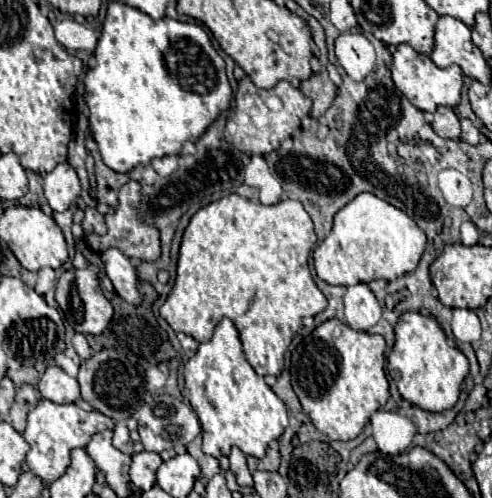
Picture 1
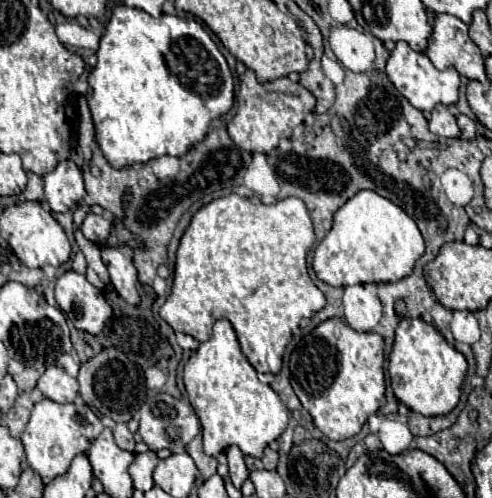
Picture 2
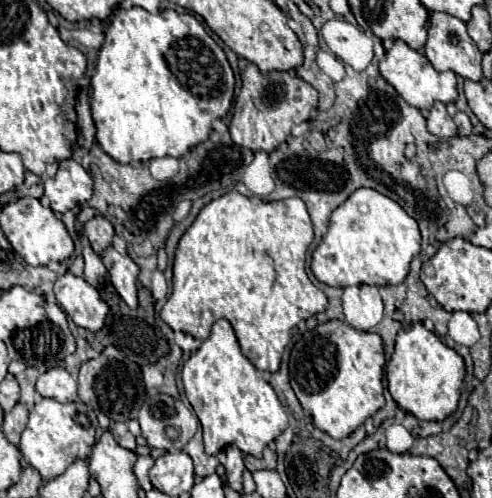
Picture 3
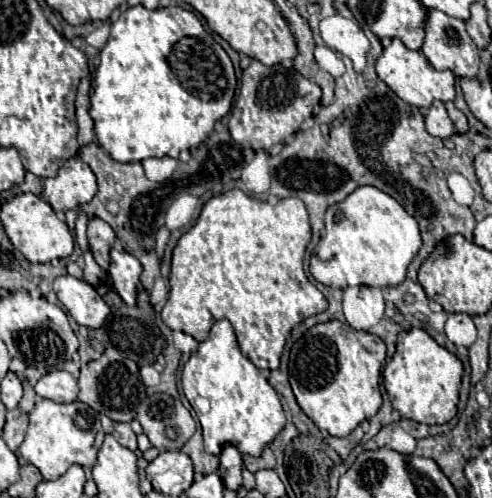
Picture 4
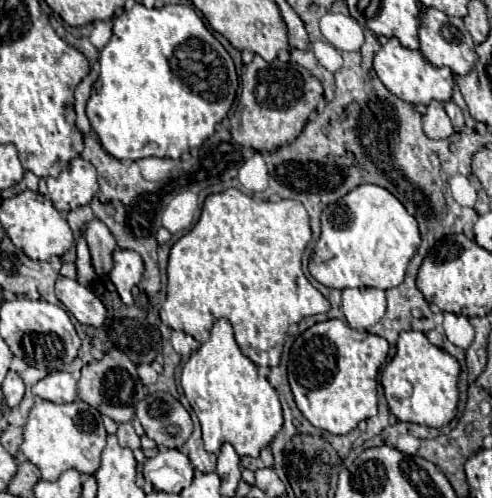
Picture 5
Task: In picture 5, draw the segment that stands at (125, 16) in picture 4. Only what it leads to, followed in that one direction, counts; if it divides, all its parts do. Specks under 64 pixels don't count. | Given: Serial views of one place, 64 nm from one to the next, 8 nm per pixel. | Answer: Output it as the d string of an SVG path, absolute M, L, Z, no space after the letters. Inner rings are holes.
M134 4L132 10L122 12L112 26L112 38L110 42L104 46L104 50L100 52L100 76L94 82L94 90L90 94L90 100L86 104L86 114L92 122L94 132L98 134L98 140L102 144L102 148L118 158L118 160L140 160L146 156L158 156L158 158L180 158L182 152L190 150L190 148L198 148L202 146L202 142L206 142L212 134L216 124L228 114L234 98L236 98L236 88L238 88L238 78L236 78L236 70L234 70L234 62L230 58L230 54L226 52L226 48L206 30L204 22L198 18L198 14L188 6L188 4L172 4L172 6L162 6L162 8L144 8L142 4Z

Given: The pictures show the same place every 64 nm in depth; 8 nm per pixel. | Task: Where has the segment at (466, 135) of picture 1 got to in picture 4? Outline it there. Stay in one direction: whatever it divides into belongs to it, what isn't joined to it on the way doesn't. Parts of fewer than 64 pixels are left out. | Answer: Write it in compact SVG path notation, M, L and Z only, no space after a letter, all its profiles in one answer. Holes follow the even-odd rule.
M446 102L446 110L448 110L448 114L450 114L454 126L458 128L458 134L468 132L468 120L466 120L466 116L464 116L452 102Z

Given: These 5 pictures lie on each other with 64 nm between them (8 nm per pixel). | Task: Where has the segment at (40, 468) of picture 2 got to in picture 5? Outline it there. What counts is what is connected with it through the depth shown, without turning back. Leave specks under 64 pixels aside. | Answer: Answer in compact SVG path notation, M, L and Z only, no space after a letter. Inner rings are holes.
M38 398L30 410L30 418L24 426L24 442L20 452L28 462L40 468L44 480L56 480L68 468L76 468L82 474L94 474L100 468L100 452L106 444L106 430L100 412L82 400L70 404L54 404Z

